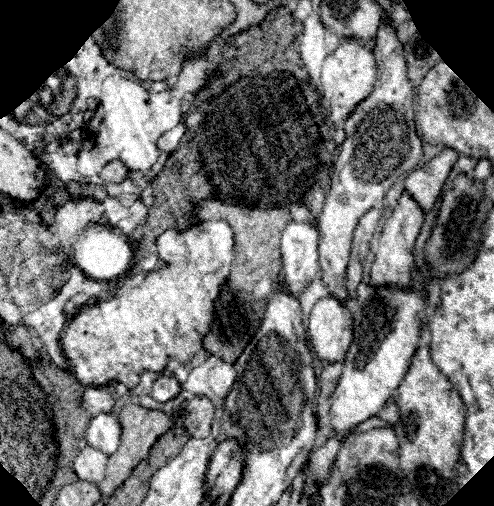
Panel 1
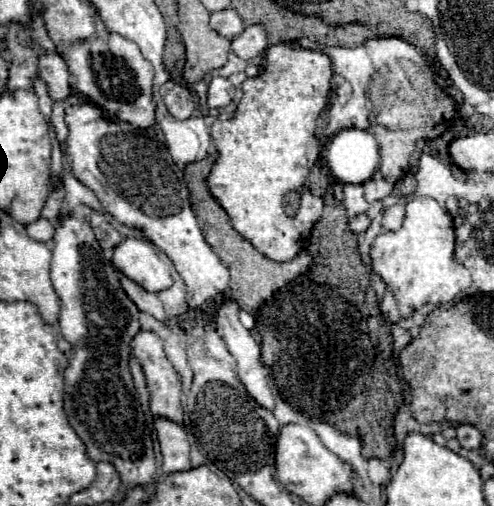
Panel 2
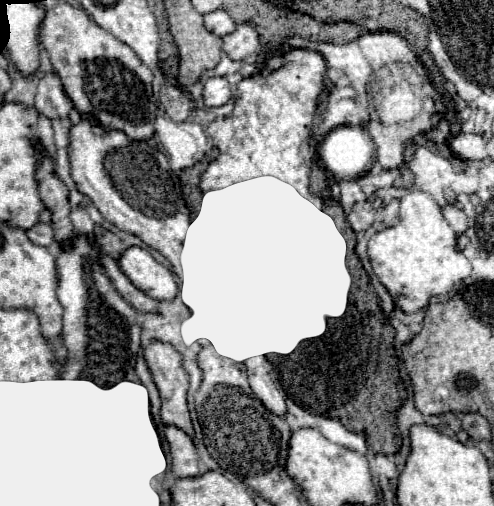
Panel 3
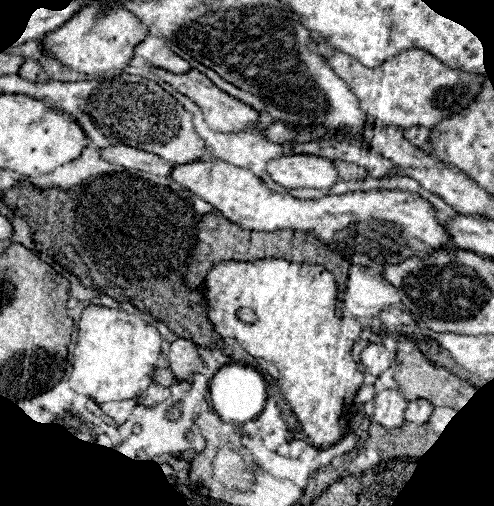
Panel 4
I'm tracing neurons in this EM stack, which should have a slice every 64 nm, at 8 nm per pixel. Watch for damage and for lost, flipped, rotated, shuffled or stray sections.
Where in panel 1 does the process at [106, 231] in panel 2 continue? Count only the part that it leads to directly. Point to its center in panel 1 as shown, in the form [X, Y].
[329, 377]

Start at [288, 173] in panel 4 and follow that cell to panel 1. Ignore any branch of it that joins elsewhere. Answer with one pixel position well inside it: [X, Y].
[330, 330]

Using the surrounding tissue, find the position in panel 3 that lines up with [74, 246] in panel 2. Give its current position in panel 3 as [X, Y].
[74, 252]

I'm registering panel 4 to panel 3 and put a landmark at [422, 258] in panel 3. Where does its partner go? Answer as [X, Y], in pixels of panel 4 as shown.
[110, 362]

